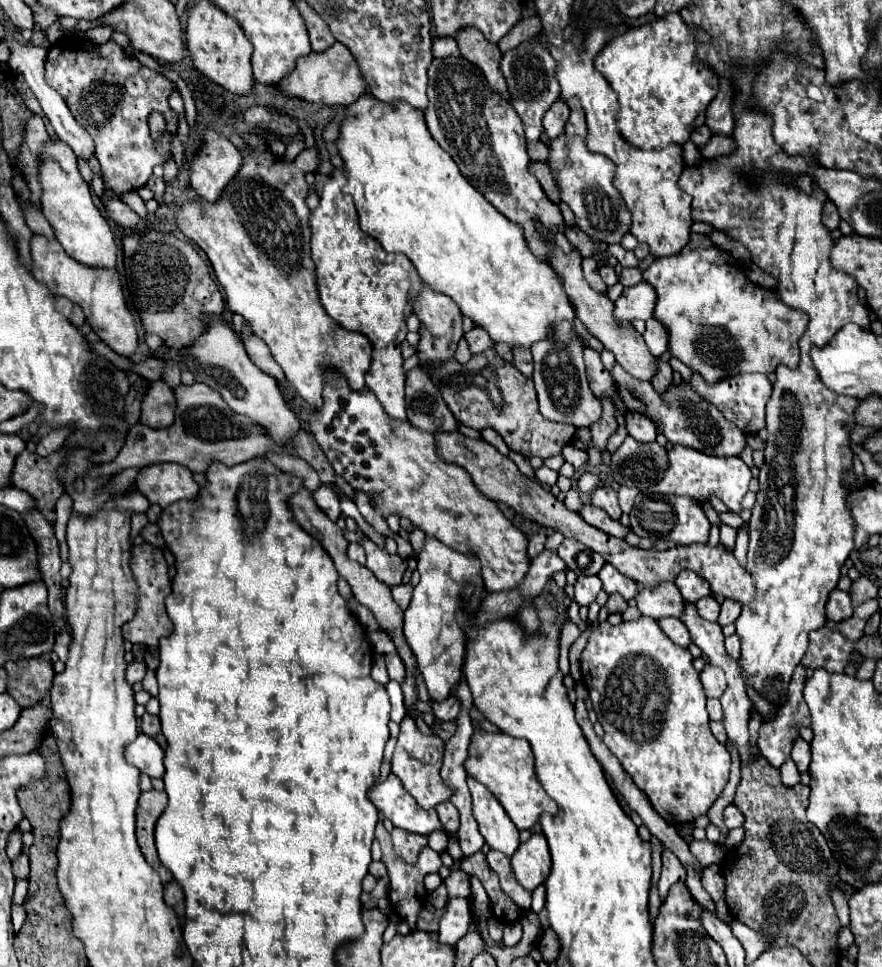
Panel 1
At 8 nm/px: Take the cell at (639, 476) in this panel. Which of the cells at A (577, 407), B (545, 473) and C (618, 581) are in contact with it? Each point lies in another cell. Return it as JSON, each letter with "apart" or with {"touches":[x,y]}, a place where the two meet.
{"A":"apart","B":"apart","C":"apart"}

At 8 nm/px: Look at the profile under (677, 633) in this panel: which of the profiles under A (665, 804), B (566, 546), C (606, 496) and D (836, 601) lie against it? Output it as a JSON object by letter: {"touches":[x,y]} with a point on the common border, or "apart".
{"A":{"touches":[668,636]},"B":"apart","C":"apart","D":"apart"}

